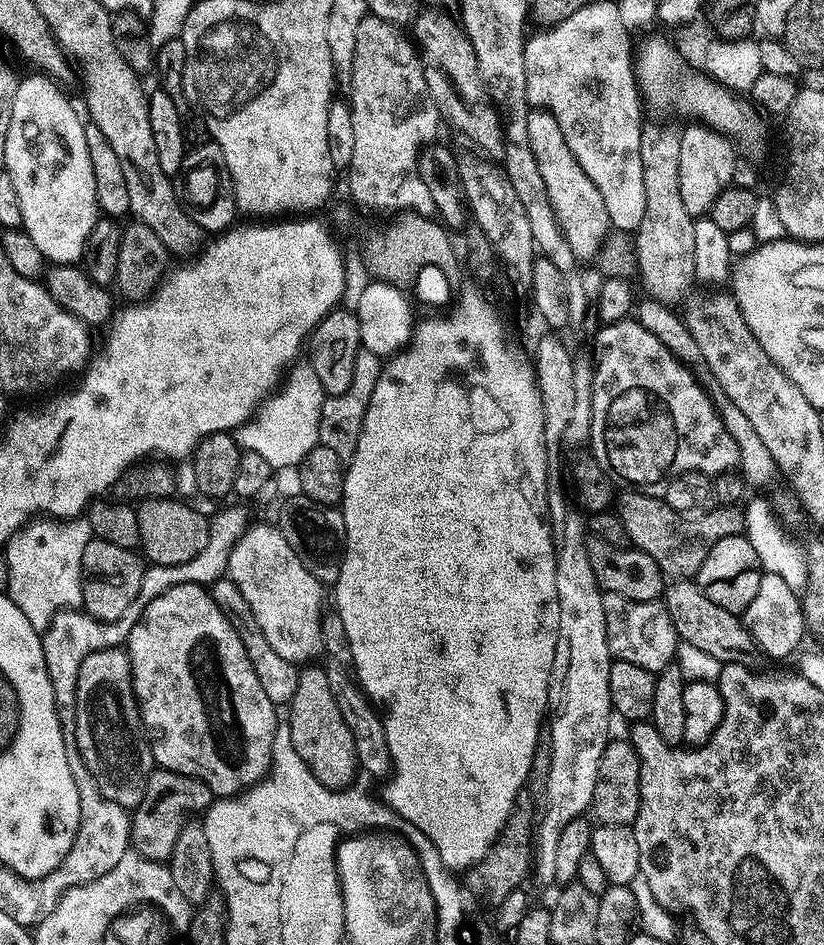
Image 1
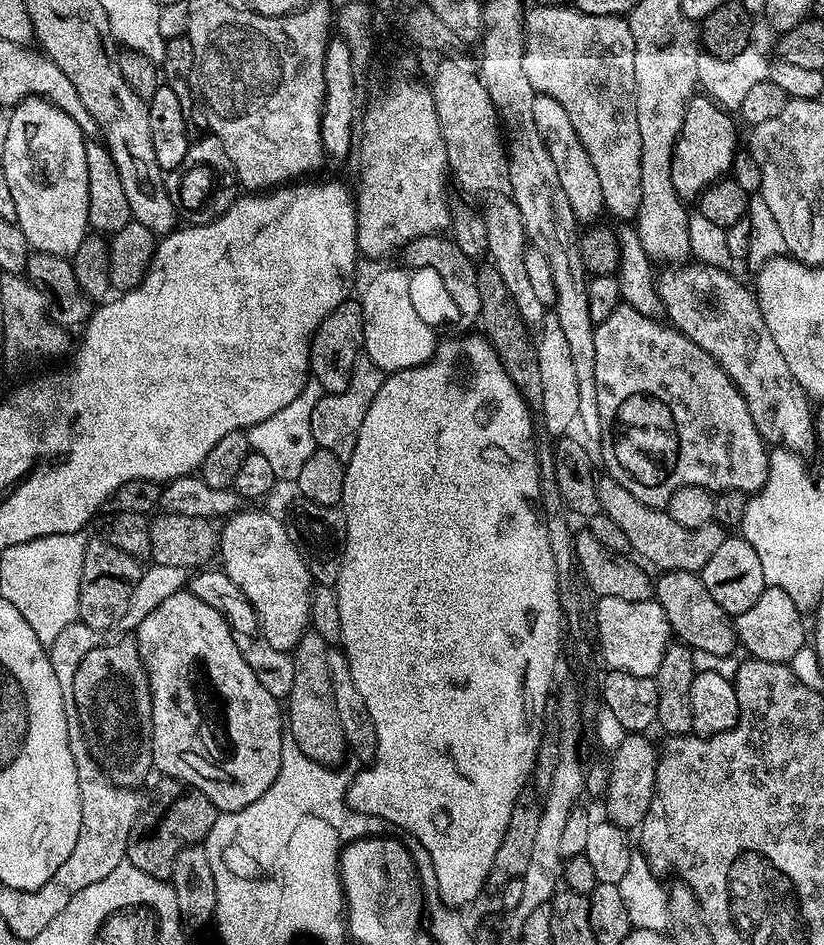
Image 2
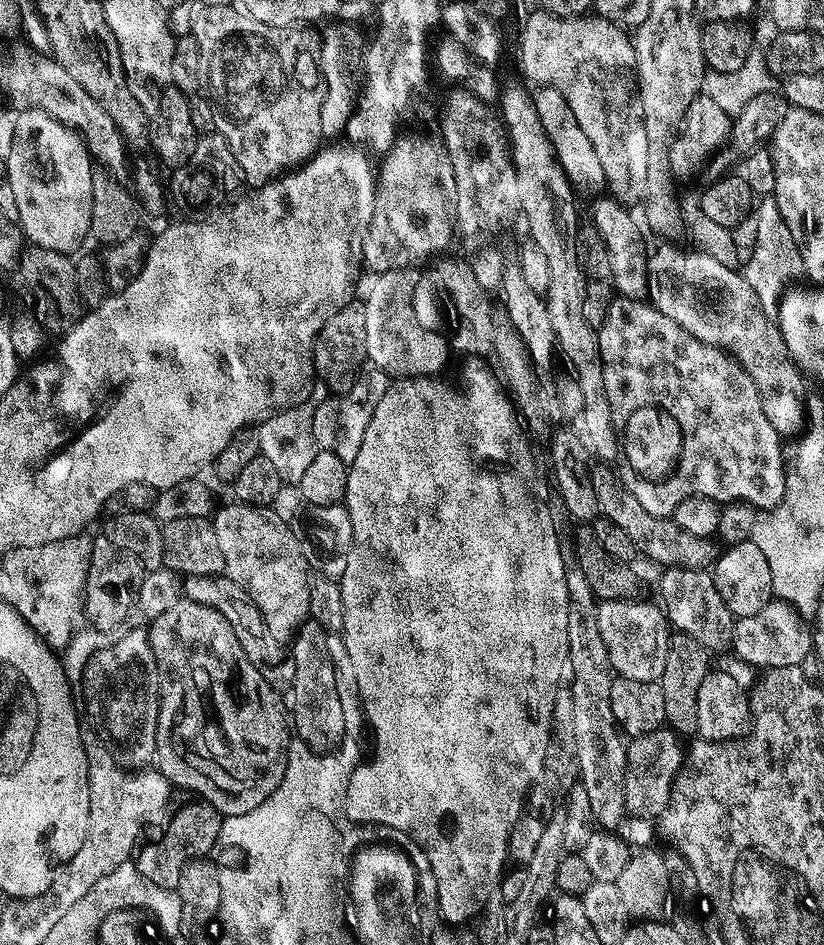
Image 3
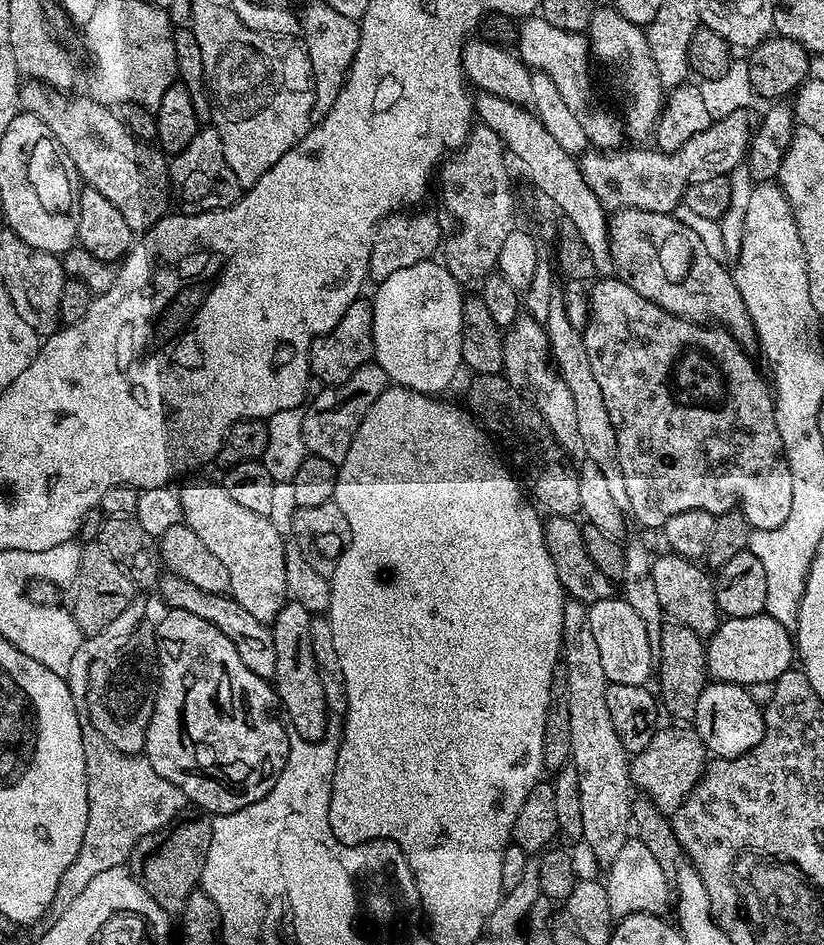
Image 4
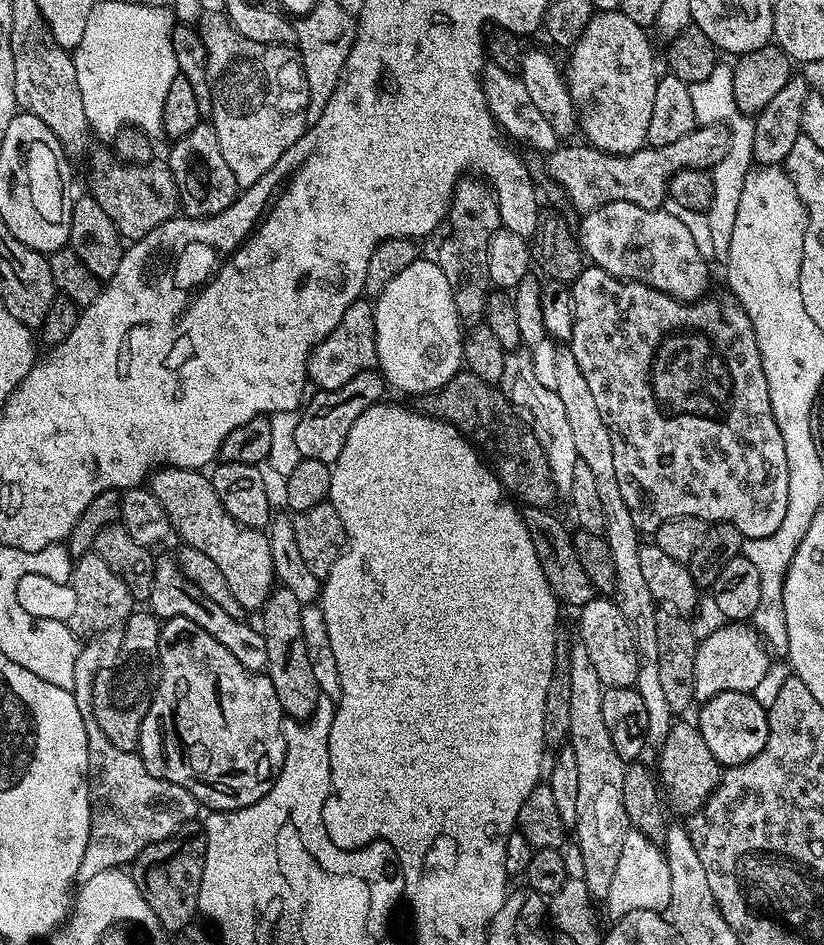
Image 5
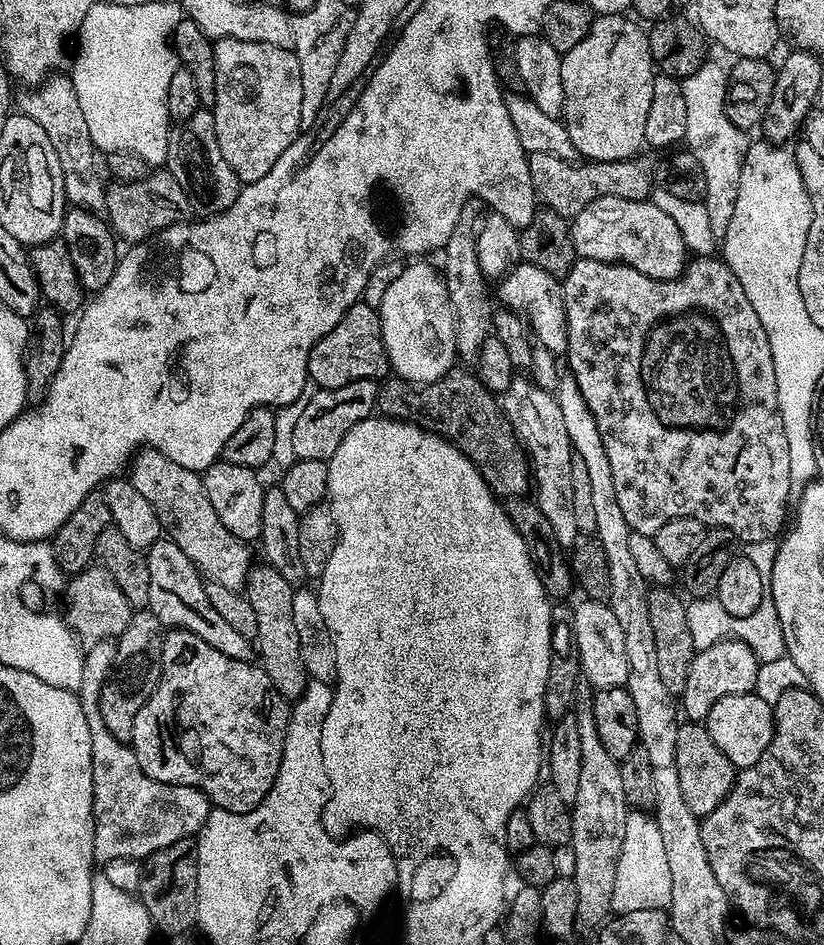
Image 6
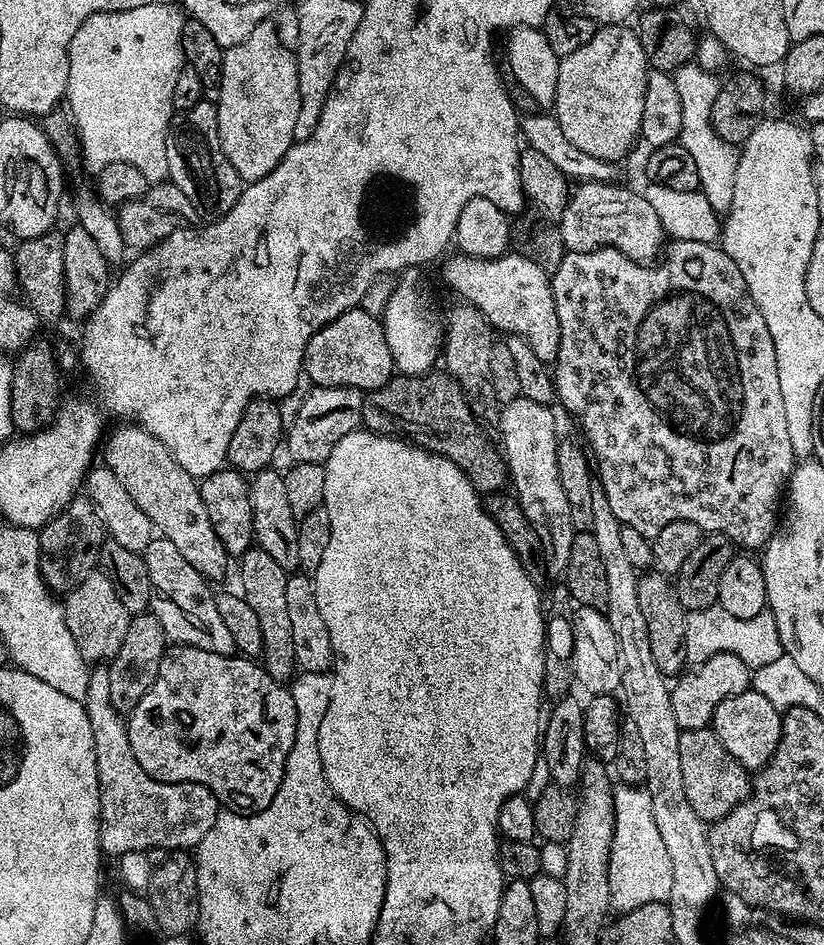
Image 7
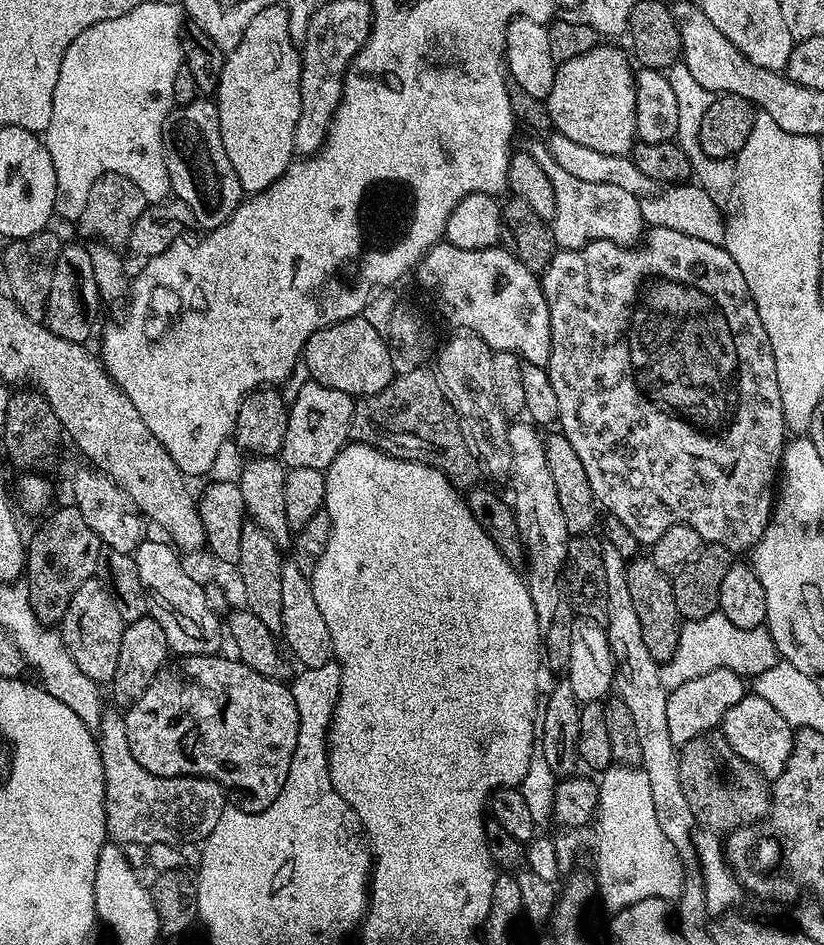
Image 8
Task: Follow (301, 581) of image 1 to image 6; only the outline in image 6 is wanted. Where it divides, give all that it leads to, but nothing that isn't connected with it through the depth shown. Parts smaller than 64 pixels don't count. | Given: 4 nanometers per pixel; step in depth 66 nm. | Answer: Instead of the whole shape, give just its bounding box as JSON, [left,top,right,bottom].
[130,447,254,590]

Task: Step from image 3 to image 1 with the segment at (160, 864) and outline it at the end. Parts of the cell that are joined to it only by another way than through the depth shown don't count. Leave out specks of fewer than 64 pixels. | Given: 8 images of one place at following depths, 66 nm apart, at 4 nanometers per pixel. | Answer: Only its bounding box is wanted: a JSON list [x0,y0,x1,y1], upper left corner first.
[128,767,213,861]

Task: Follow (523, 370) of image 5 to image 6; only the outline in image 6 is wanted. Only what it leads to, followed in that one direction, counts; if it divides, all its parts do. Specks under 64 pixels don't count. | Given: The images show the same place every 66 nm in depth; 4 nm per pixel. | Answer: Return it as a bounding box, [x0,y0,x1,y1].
[502,379,578,545]

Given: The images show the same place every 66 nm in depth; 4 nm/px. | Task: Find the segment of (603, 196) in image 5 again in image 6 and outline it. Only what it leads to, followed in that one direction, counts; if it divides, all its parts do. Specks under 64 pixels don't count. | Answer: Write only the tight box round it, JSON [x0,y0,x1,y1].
[527,153,654,218]

